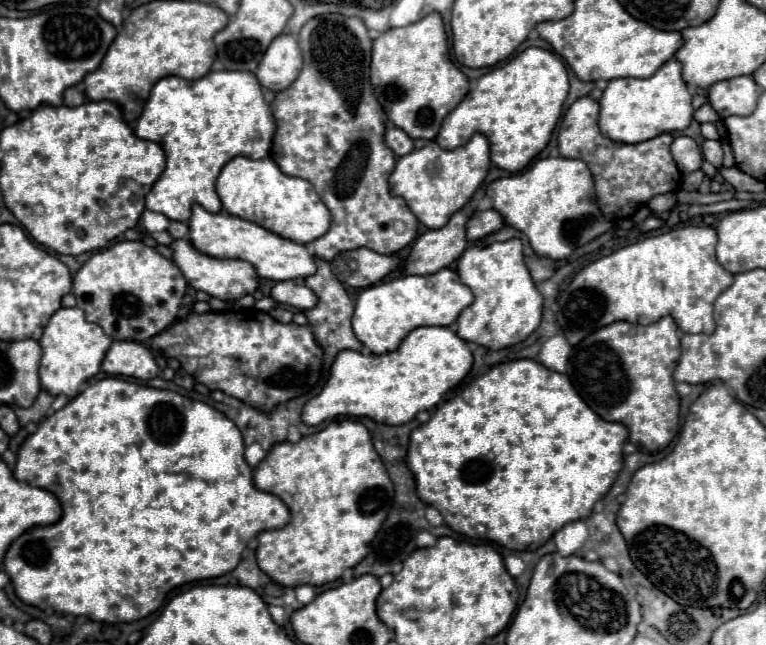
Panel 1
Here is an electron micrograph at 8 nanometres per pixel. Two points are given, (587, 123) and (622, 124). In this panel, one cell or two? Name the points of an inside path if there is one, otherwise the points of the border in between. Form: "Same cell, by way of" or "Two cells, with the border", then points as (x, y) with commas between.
Two cells, with the border (599, 101), (599, 127), (601, 128), (601, 133), (613, 141), (633, 144), (653, 139), (653, 137), (663, 133), (671, 134)

